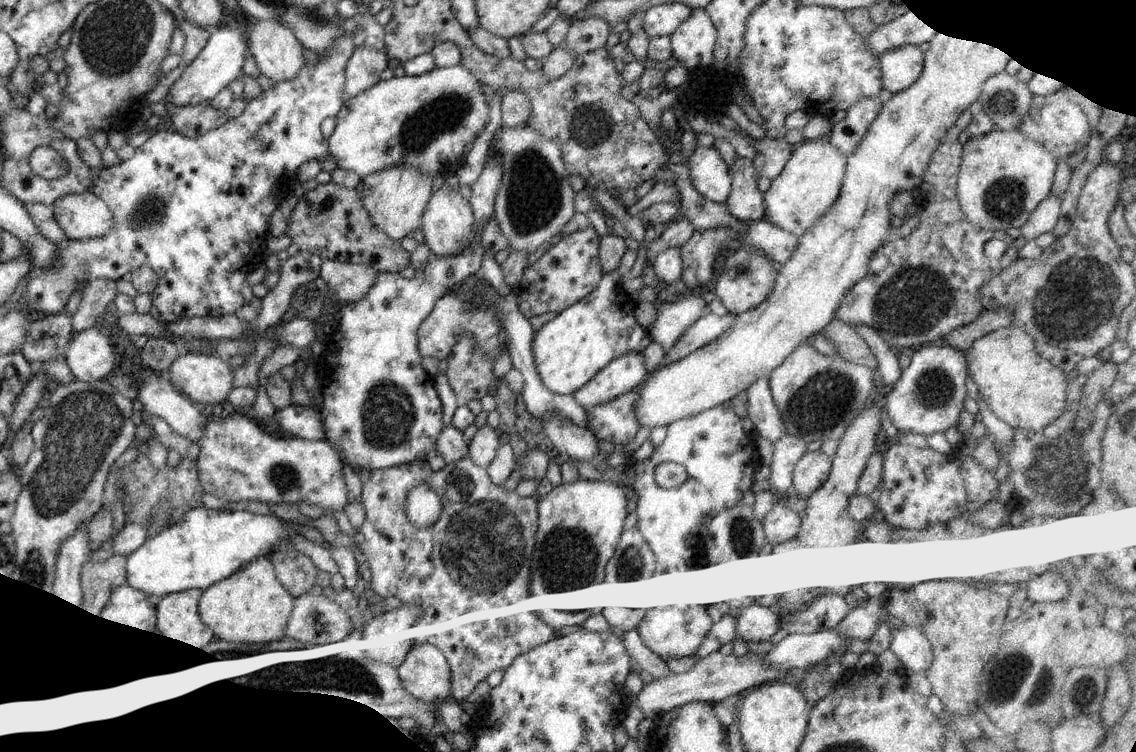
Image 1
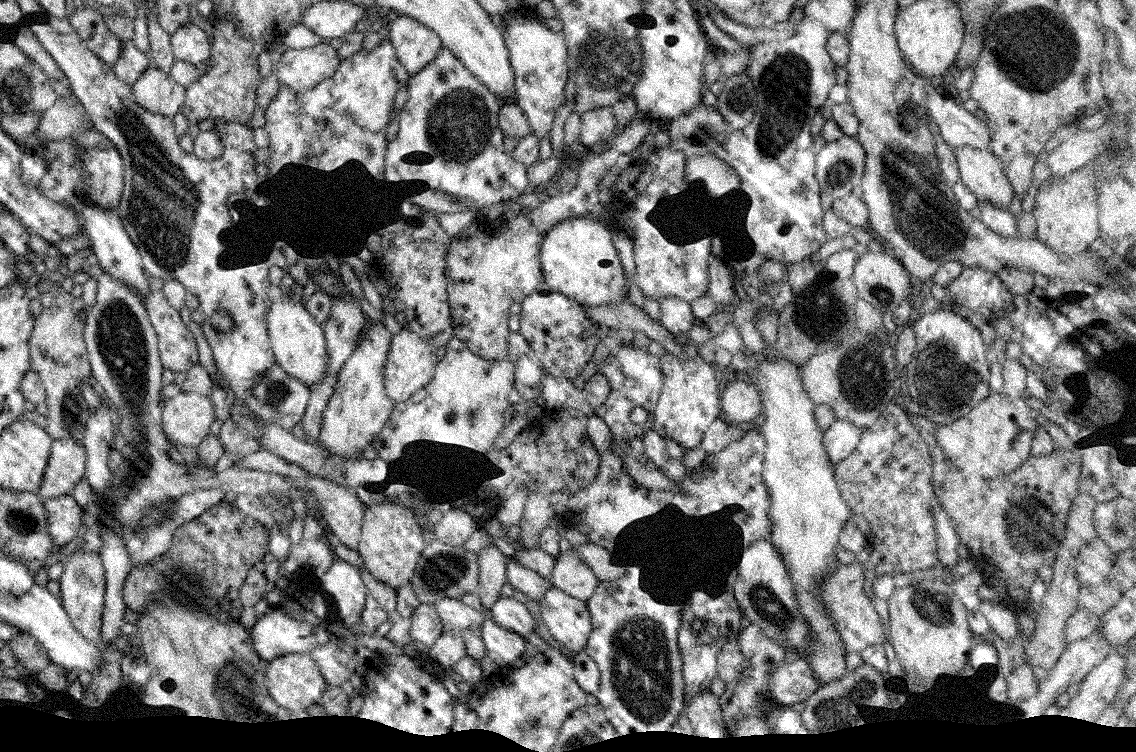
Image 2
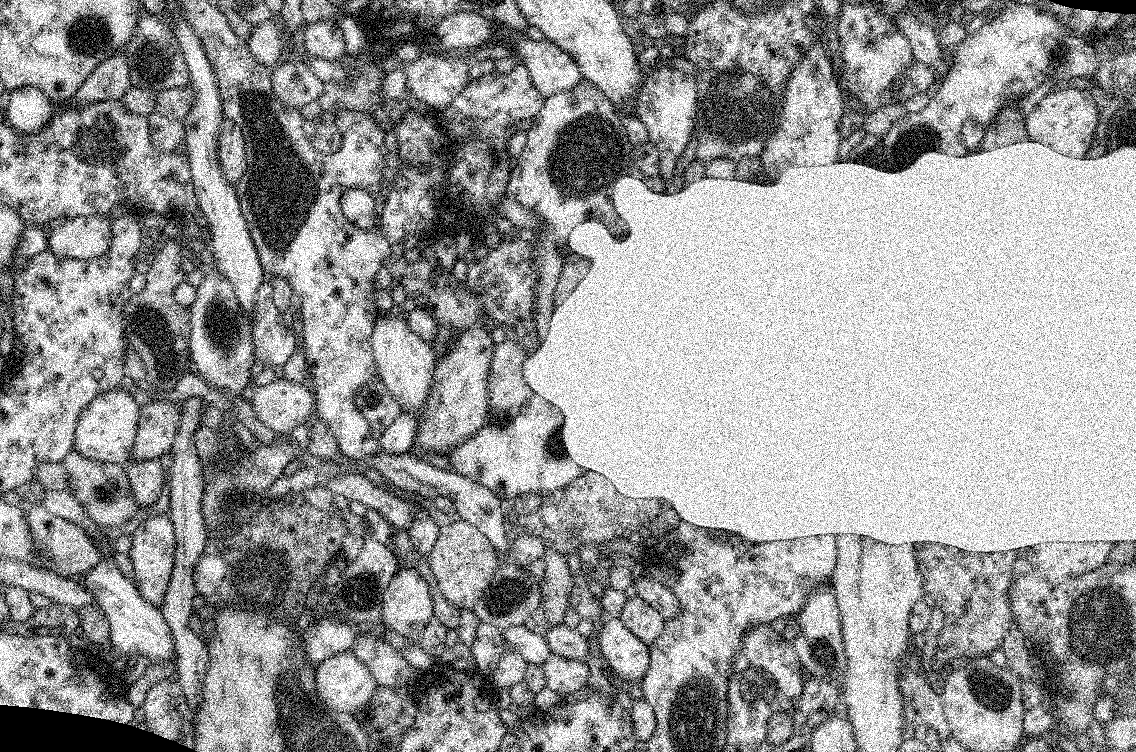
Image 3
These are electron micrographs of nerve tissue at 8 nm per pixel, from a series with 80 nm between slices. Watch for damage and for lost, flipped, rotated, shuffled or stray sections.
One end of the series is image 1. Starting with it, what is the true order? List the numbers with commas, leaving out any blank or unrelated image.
1, 3, 2

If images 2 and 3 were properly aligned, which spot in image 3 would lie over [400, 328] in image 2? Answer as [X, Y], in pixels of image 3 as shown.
[499, 348]

